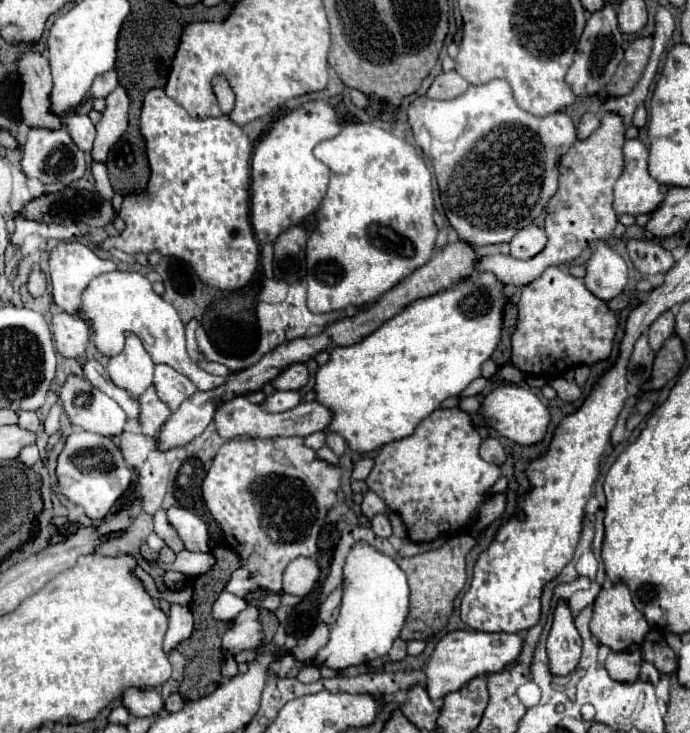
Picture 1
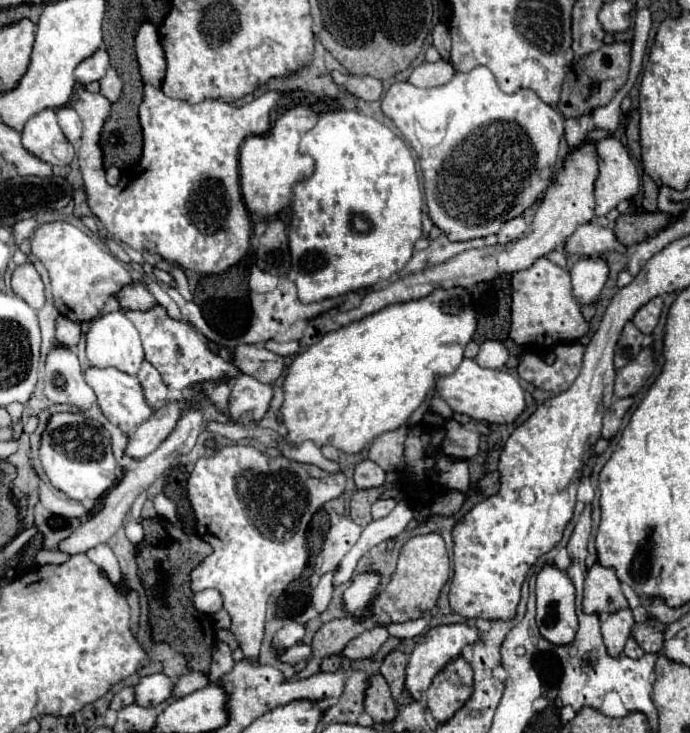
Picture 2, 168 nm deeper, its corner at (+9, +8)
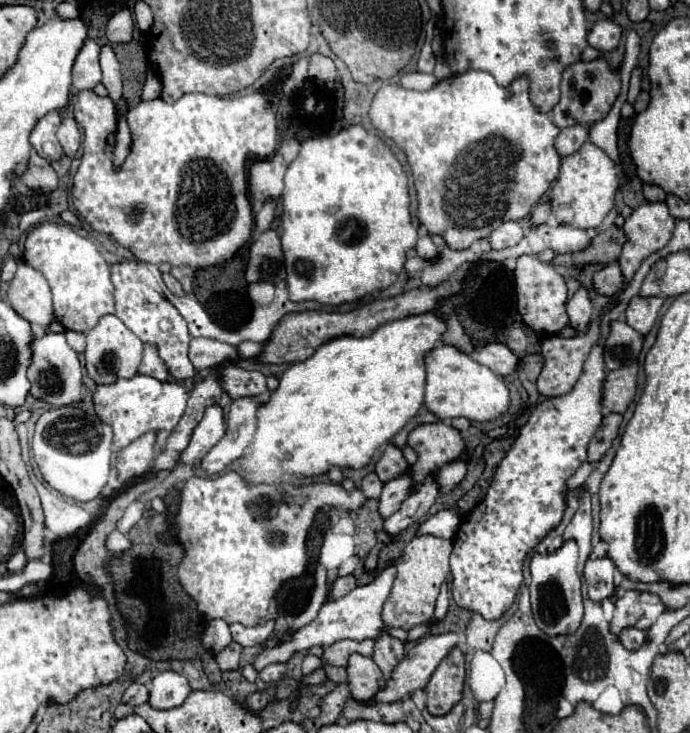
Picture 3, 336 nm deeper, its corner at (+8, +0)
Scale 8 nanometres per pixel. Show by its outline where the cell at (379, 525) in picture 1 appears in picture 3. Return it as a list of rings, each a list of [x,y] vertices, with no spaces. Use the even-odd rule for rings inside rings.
[[[405,471],[395,479],[389,479],[383,483],[383,493],[379,497],[379,513],[381,517],[389,517],[393,515],[401,503],[409,497],[411,493],[411,485],[413,485],[413,473]]]

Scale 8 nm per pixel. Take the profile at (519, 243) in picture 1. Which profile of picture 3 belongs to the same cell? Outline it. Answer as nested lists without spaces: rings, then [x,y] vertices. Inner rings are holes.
[[[505,221],[501,223],[491,235],[489,235],[489,243],[493,249],[507,249],[517,245],[523,239],[523,229],[519,227],[517,221]]]

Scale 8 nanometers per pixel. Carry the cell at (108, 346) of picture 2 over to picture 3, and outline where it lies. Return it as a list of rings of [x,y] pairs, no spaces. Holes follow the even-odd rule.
[[[103,315],[99,323],[87,333],[85,369],[87,375],[97,385],[109,385],[121,377],[133,377],[137,373],[141,357],[143,357],[143,341],[133,331],[129,331],[117,315]]]

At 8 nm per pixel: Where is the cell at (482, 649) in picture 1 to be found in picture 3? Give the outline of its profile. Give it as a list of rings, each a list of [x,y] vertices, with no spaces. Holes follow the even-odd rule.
[[[455,633],[428,634],[420,639],[419,643],[413,649],[409,649],[409,653],[397,663],[385,687],[381,687],[375,693],[373,701],[393,703],[403,699],[405,695],[411,695],[415,689],[423,689],[431,673],[437,669],[435,663],[439,663],[455,645]]]

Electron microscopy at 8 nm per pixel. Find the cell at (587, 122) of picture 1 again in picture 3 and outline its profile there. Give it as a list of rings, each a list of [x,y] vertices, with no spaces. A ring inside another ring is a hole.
[[[573,125],[573,127],[565,127],[561,129],[561,133],[555,139],[555,149],[559,155],[571,155],[575,153],[589,135],[589,127],[585,125]]]

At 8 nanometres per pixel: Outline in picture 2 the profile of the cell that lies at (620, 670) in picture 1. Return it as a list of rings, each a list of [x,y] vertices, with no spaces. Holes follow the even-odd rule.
[[[622,609],[614,615],[602,617],[602,637],[604,637],[604,645],[606,645],[610,657],[622,655],[624,645],[630,639],[632,625],[634,625],[634,619],[632,619],[630,609]]]

